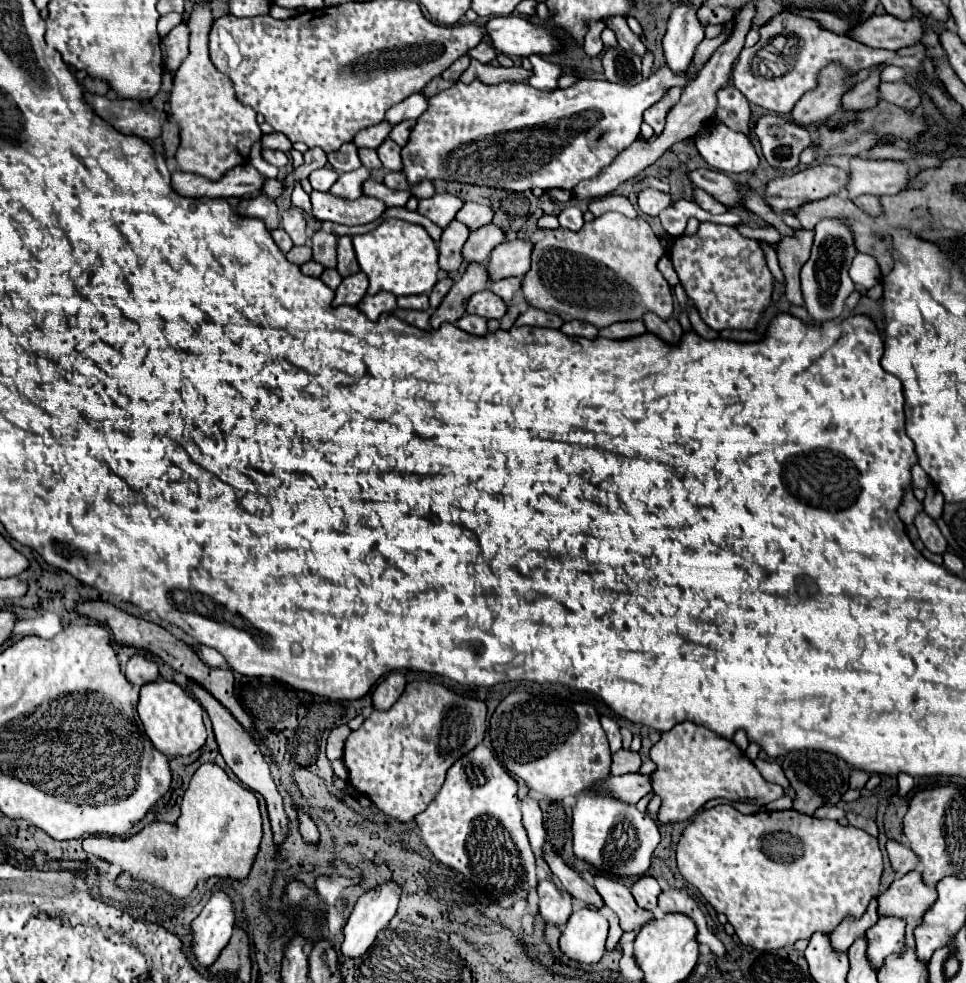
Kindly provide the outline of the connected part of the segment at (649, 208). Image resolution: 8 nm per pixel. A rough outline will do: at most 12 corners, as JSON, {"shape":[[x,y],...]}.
{"shape":[[656,189],[638,193],[642,213],[656,217],[672,203],[668,193]]}

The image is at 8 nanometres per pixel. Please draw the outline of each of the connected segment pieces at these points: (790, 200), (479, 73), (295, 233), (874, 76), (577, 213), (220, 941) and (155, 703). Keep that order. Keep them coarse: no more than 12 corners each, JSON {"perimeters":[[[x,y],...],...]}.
{"perimeters":[[[816,165],[772,179],[762,197],[776,213],[838,195],[848,171]],[[470,59],[460,81],[476,77],[488,85],[528,81],[534,71],[524,67],[494,67]],[[300,209],[282,213],[282,229],[294,245],[306,243],[306,221]],[[880,69],[842,97],[842,109],[864,111],[878,105]],[[576,207],[560,211],[558,221],[570,231],[580,231],[584,225],[582,211]],[[210,897],[192,921],[192,955],[212,965],[234,929],[232,901]],[[172,681],[140,689],[138,715],[168,759],[206,743],[204,709]]]}

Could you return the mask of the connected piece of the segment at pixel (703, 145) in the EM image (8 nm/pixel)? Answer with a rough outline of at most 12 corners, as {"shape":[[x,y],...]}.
{"shape":[[724,123],[696,137],[702,159],[718,171],[754,171],[760,163],[746,133]]}

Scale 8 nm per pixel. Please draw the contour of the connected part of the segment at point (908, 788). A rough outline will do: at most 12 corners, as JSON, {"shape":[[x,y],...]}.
{"shape":[[900,773],[898,795],[906,796],[914,789],[914,780]]}

